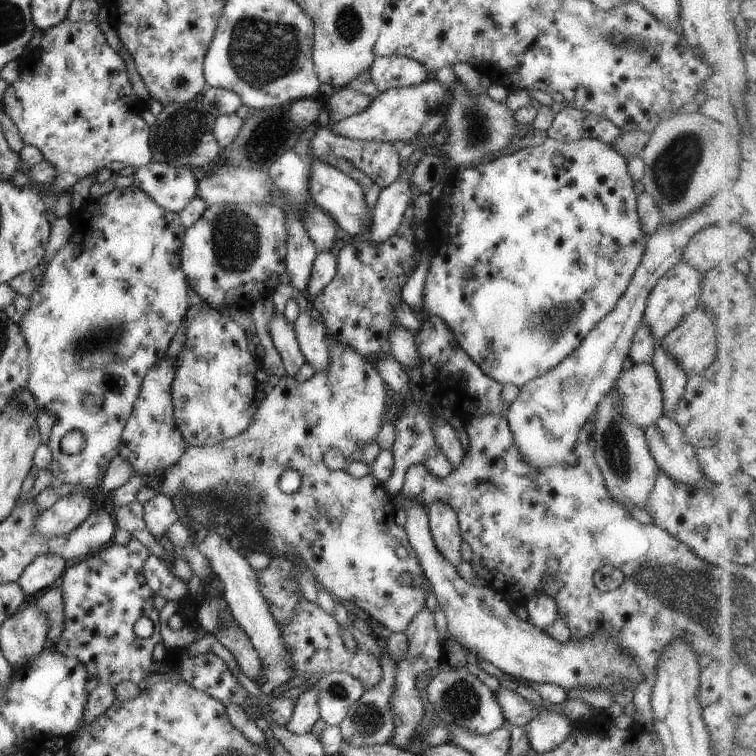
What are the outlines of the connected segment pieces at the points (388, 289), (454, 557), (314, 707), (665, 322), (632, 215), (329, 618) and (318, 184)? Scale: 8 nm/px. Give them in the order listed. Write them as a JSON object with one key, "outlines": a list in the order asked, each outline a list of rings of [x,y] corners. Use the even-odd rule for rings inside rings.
{"outlines":[[[[402,224],[391,237],[388,237],[388,240],[379,245],[373,245],[368,240],[354,244],[353,238],[350,242],[346,242],[337,260],[336,276],[317,297],[311,300],[311,308],[316,308],[324,318],[322,323],[325,324],[327,338],[332,337],[344,346],[351,346],[357,350],[357,353],[374,364],[376,357],[386,353],[392,354],[388,341],[390,326],[393,322],[398,324],[394,310],[392,310],[392,302],[398,296],[401,297],[404,283],[413,272],[411,271],[414,262],[412,254],[416,250],[418,250],[418,244],[412,228]]],[[[442,501],[427,502],[424,505],[437,549],[455,567],[458,566],[463,561],[460,555],[463,538],[455,510]]],[[[312,685],[298,695],[292,718],[285,727],[297,735],[310,733],[312,726],[320,717],[319,690],[316,685]]],[[[680,260],[660,278],[651,290],[647,298],[643,321],[648,325],[649,332],[652,333],[656,342],[676,328],[697,307],[703,274]]],[[[548,137],[543,144],[526,147],[510,154],[490,160],[474,168],[451,173],[443,188],[443,199],[433,201],[425,220],[430,242],[431,259],[424,281],[423,299],[419,311],[414,312],[418,320],[424,322],[429,316],[440,317],[450,327],[464,352],[493,381],[515,384],[523,387],[530,380],[548,372],[564,360],[580,342],[607,315],[626,292],[632,275],[642,260],[647,245],[647,234],[643,231],[637,210],[635,181],[627,167],[627,160],[610,143],[598,139],[580,139],[565,143]],[[554,156],[564,156],[562,166],[554,166]]],[[[302,597],[295,609],[290,624],[278,625],[284,644],[291,650],[291,665],[295,676],[312,675],[315,672],[328,674],[332,671],[348,673],[360,679],[366,690],[376,686],[383,676],[380,659],[364,652],[357,646],[357,652],[349,652],[344,645],[340,625],[332,615],[316,603]]],[[[314,159],[310,167],[310,172],[309,191],[313,202],[318,207],[326,210],[326,212],[330,212],[336,222],[348,234],[354,237],[354,235],[361,232],[364,226],[371,225],[371,216],[373,214],[370,212],[368,206],[366,206],[366,202],[364,201],[365,193],[357,181],[330,164],[325,163],[323,159]]]]}

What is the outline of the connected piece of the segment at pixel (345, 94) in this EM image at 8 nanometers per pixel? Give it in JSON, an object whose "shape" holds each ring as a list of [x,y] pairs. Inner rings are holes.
{"shape":[[[346,86],[340,87],[340,90],[336,90],[328,100],[331,112],[329,122],[337,122],[340,119],[361,113],[368,108],[372,99],[371,96],[357,90]]]}

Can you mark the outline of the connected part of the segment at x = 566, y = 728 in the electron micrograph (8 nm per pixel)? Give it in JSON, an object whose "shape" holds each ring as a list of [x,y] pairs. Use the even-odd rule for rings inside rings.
{"shape":[[[542,707],[526,724],[529,744],[538,754],[556,748],[571,731],[572,722],[554,709]]]}

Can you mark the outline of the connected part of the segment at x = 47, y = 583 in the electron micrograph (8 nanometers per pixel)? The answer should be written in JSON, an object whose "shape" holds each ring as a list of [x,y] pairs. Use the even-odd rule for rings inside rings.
{"shape":[[[40,555],[24,569],[16,582],[31,599],[59,582],[66,569],[66,561],[60,555]]]}

